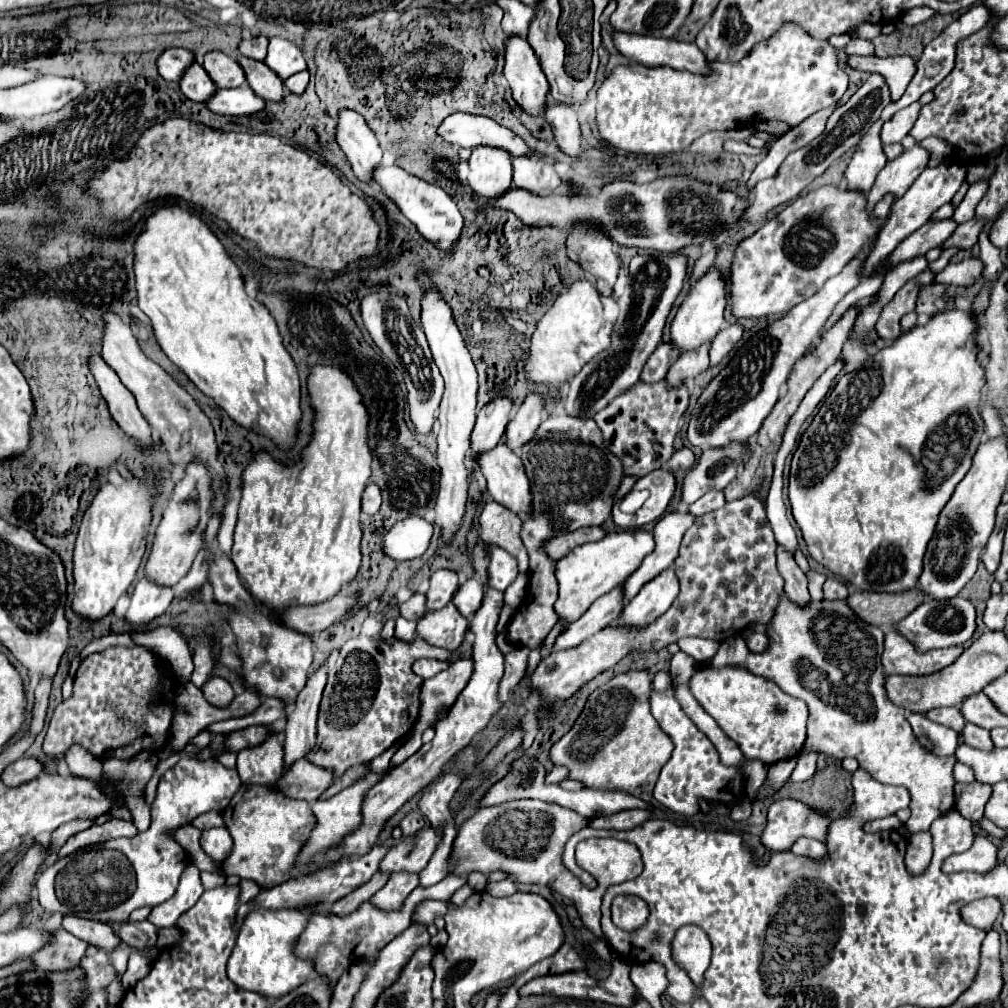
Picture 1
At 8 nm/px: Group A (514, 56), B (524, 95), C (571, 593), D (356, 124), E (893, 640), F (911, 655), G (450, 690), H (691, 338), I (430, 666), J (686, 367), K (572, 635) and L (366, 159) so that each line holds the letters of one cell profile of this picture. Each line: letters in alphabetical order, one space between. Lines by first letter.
A B
C
D L
E F
G
H
I
J
K

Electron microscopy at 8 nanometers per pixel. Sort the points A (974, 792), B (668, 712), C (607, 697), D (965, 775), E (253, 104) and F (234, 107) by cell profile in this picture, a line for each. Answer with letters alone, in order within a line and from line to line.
A
B
C
D
E F

